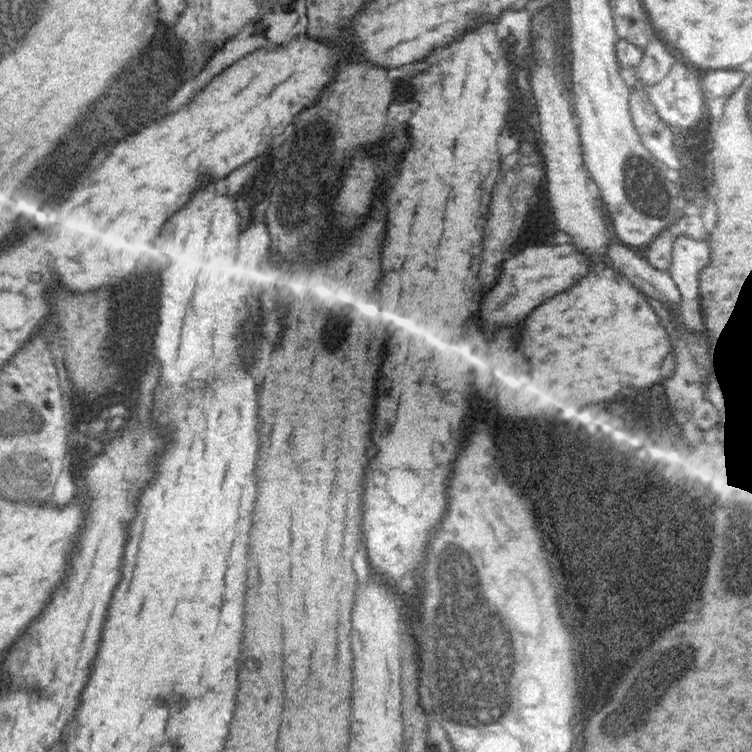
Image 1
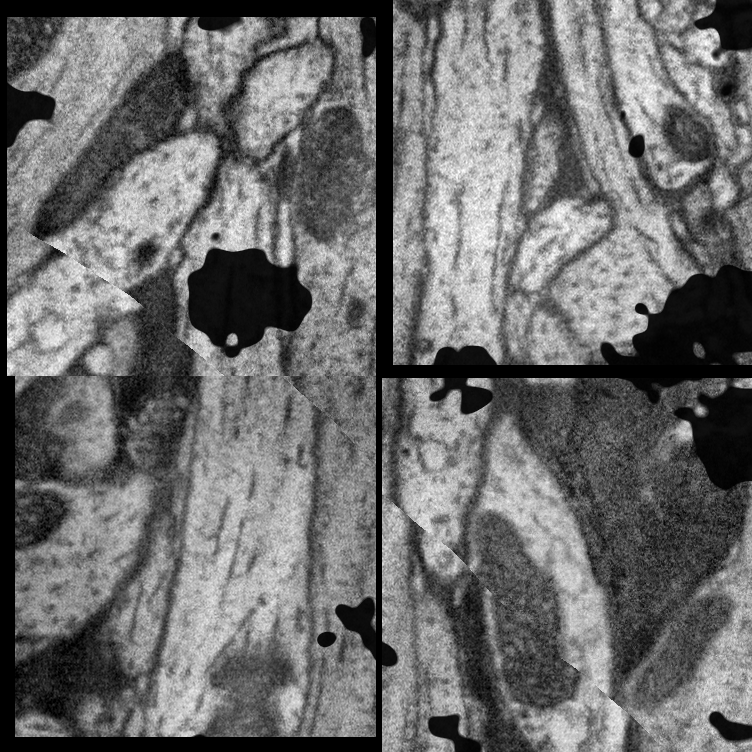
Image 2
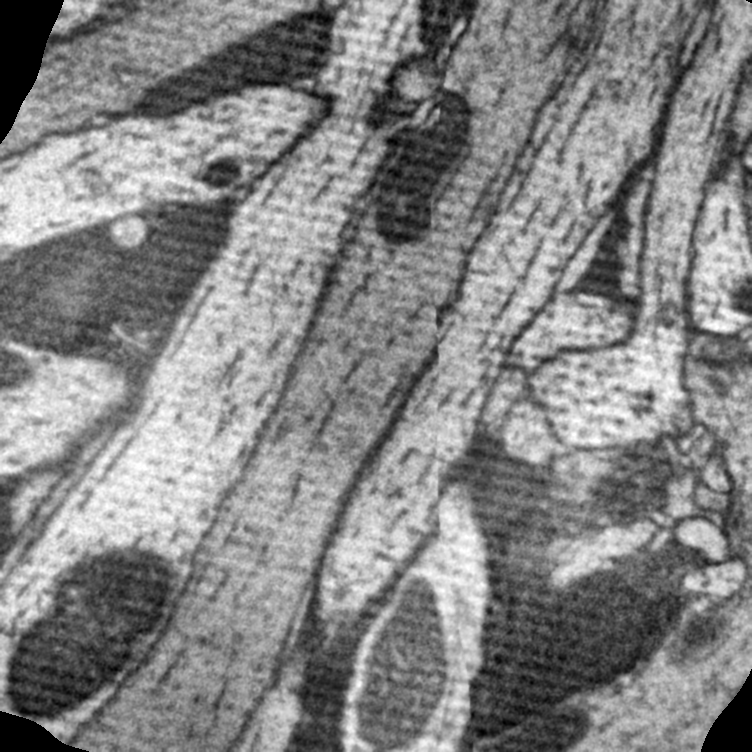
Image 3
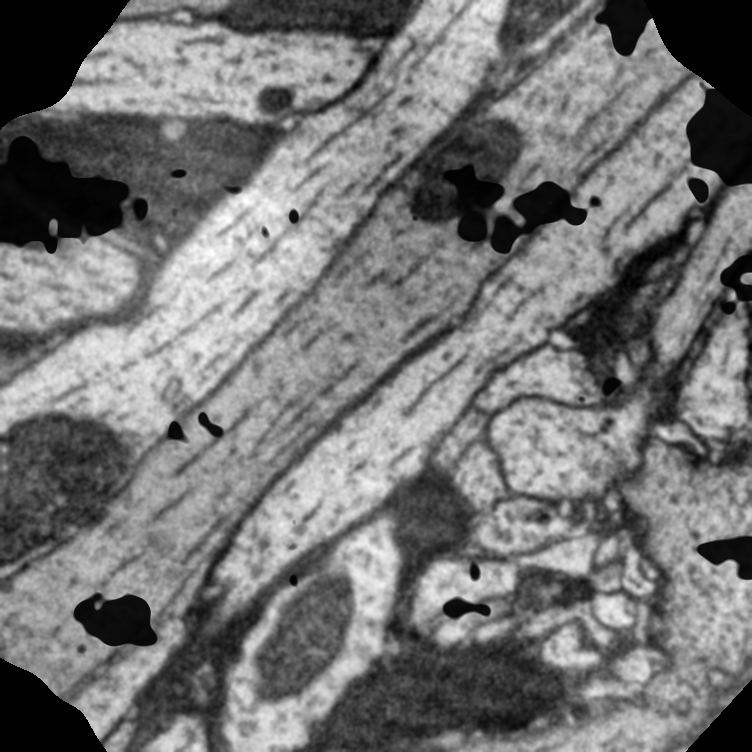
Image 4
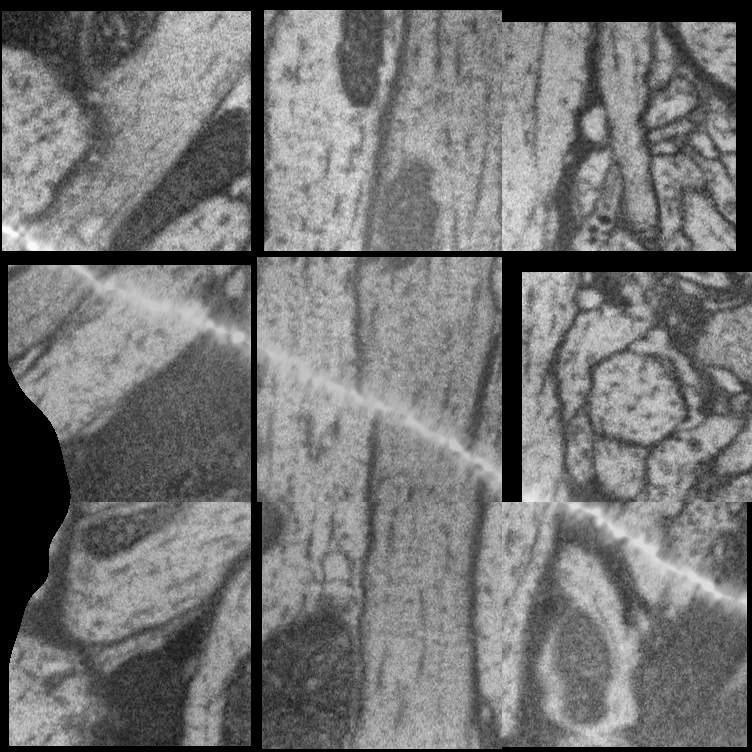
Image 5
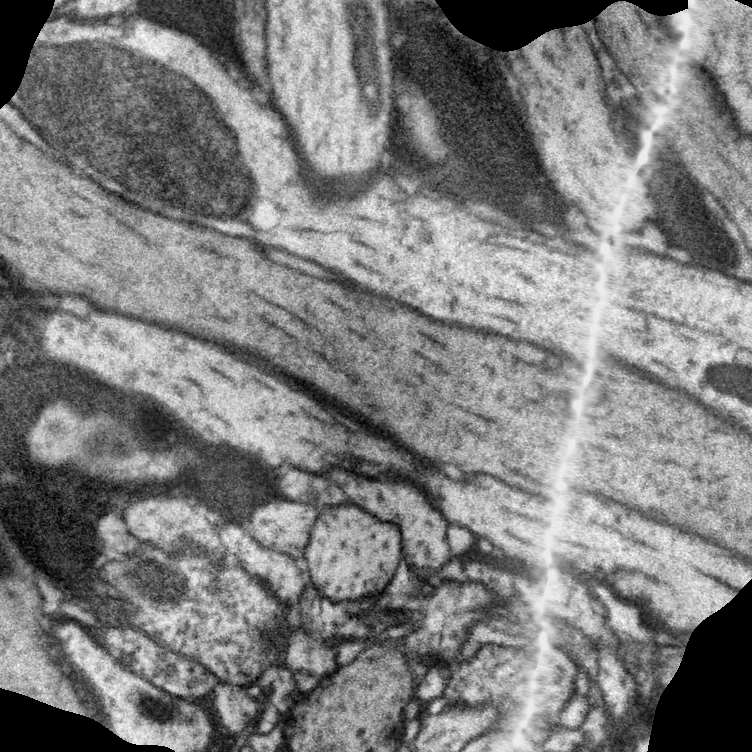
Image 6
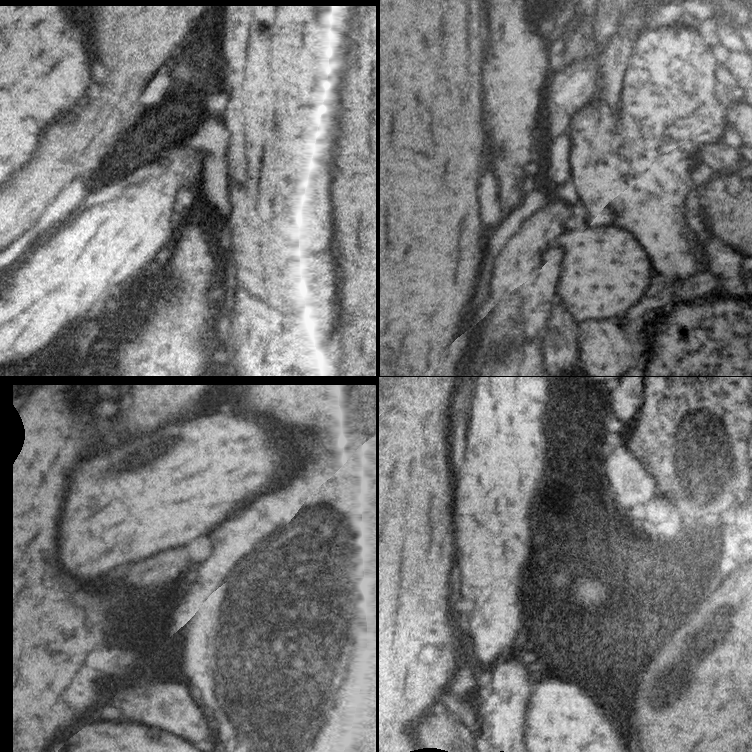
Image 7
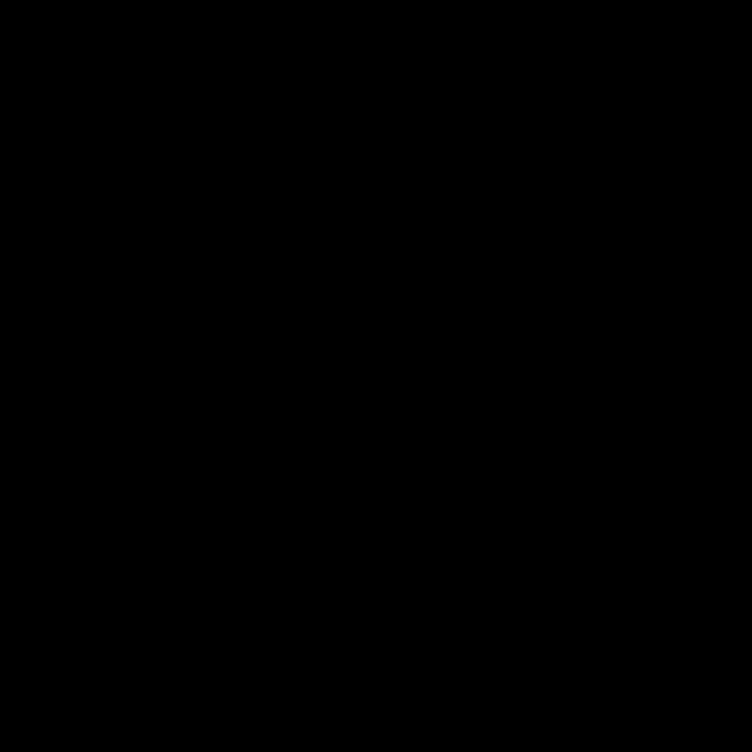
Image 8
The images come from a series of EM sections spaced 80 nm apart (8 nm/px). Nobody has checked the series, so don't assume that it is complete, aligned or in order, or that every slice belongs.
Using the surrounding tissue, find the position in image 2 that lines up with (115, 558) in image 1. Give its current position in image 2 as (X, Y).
(181, 542)

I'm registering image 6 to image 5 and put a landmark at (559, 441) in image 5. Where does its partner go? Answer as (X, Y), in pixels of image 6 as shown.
(332, 481)

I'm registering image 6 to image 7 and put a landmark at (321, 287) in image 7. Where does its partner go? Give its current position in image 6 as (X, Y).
(445, 303)

